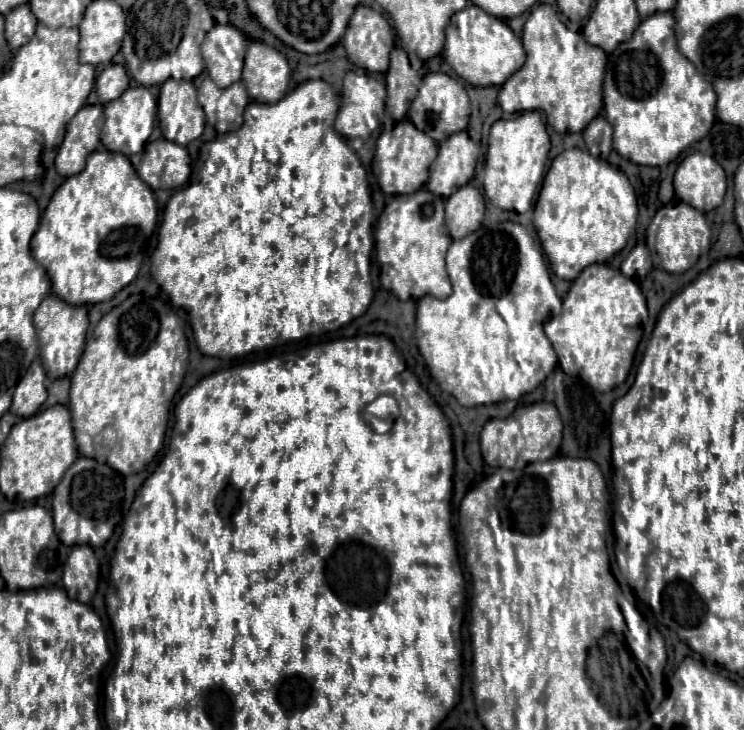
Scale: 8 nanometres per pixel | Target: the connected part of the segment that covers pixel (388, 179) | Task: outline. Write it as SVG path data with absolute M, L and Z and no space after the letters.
M400 121L390 132L383 132L376 143L372 167L378 175L378 184L384 193L414 193L428 179L428 167L436 159L438 143L426 133L420 133L410 121Z

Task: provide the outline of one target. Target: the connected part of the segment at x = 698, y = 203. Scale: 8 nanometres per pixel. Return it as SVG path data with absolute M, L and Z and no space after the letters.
M694 153L678 165L674 173L674 189L684 203L708 213L722 205L726 175L712 157Z

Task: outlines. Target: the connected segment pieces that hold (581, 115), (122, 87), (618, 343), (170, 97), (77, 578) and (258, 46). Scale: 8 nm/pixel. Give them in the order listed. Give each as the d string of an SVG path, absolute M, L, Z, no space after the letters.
M540 3L530 13L522 31L522 43L526 49L526 63L500 87L498 105L502 111L542 111L558 133L582 131L602 109L606 53L586 43L581 32L570 31L548 3Z
M108 65L96 79L96 93L100 103L106 105L108 101L120 97L128 89L128 83L130 79L124 65Z
M594 263L574 279L564 297L562 317L548 319L544 333L566 375L582 377L594 391L610 391L624 383L629 374L634 351L642 339L643 319L648 319L648 308L639 283L606 263Z
M168 79L160 87L158 123L162 135L180 145L186 145L202 135L206 117L196 101L192 81Z
M90 545L74 547L62 575L62 585L74 601L90 603L98 587L100 577L99 560Z
M250 41L244 59L242 81L246 83L248 97L258 103L276 103L280 101L290 83L290 67L286 57L262 43Z

